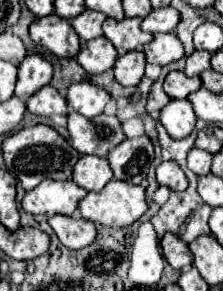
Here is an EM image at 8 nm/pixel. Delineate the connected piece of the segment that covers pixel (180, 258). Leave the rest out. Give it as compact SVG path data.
M166 233L160 241L160 247L162 247L162 253L164 253L164 259L178 271L184 271L188 267L192 267L194 263L194 257L188 249L188 245L180 239L180 237L174 237L174 233Z

